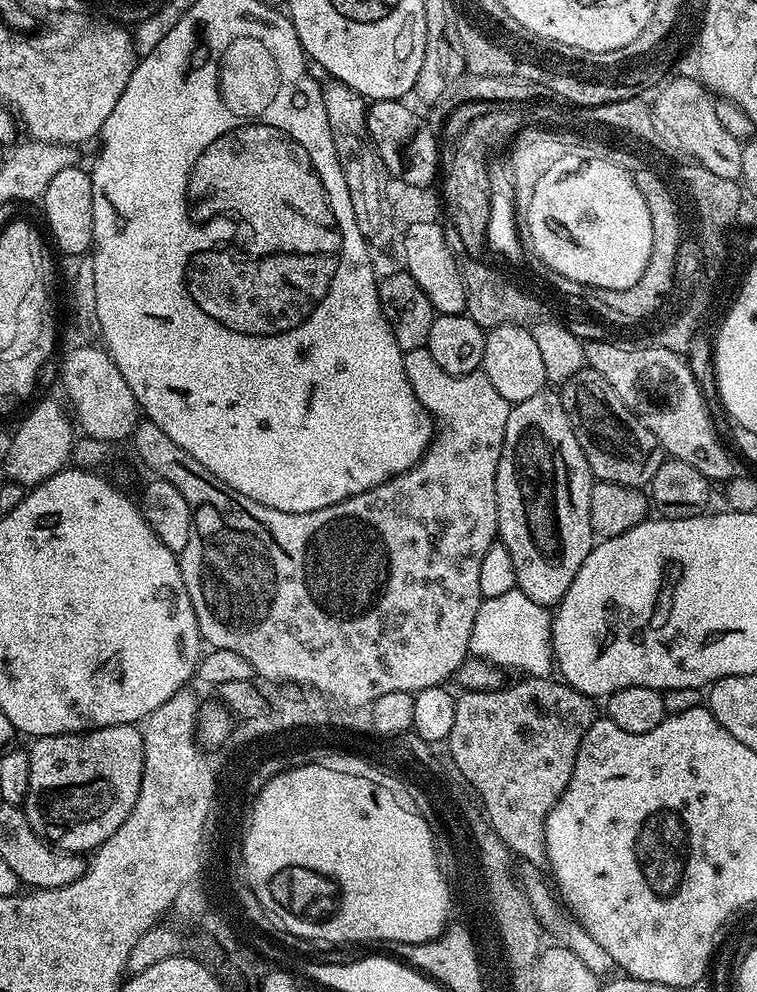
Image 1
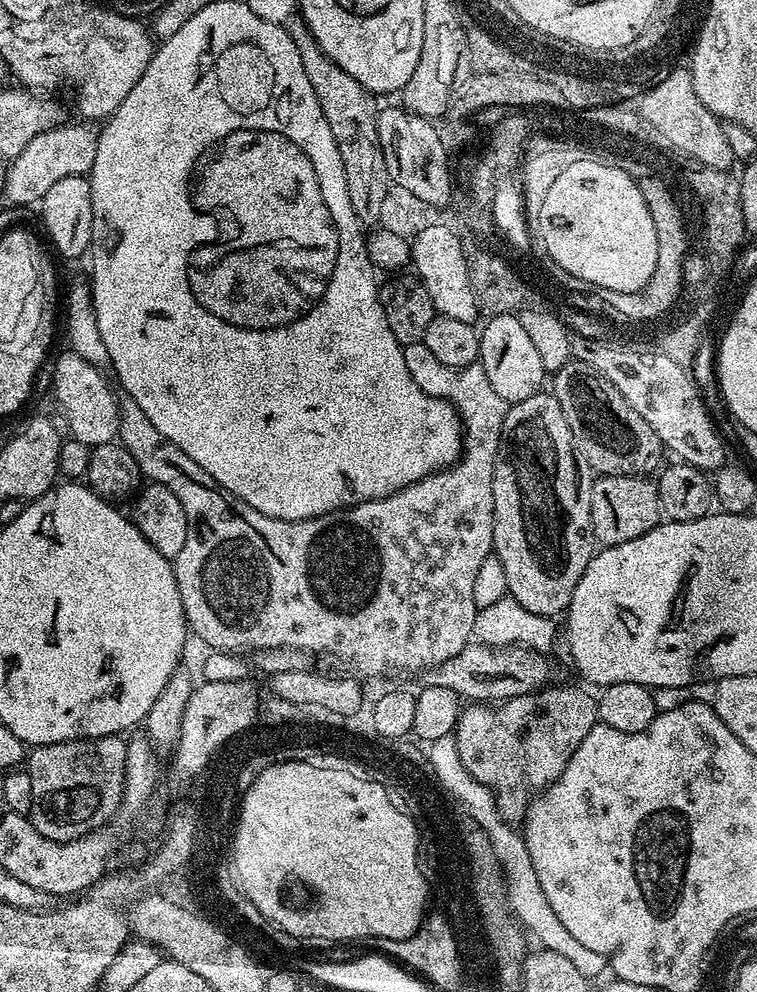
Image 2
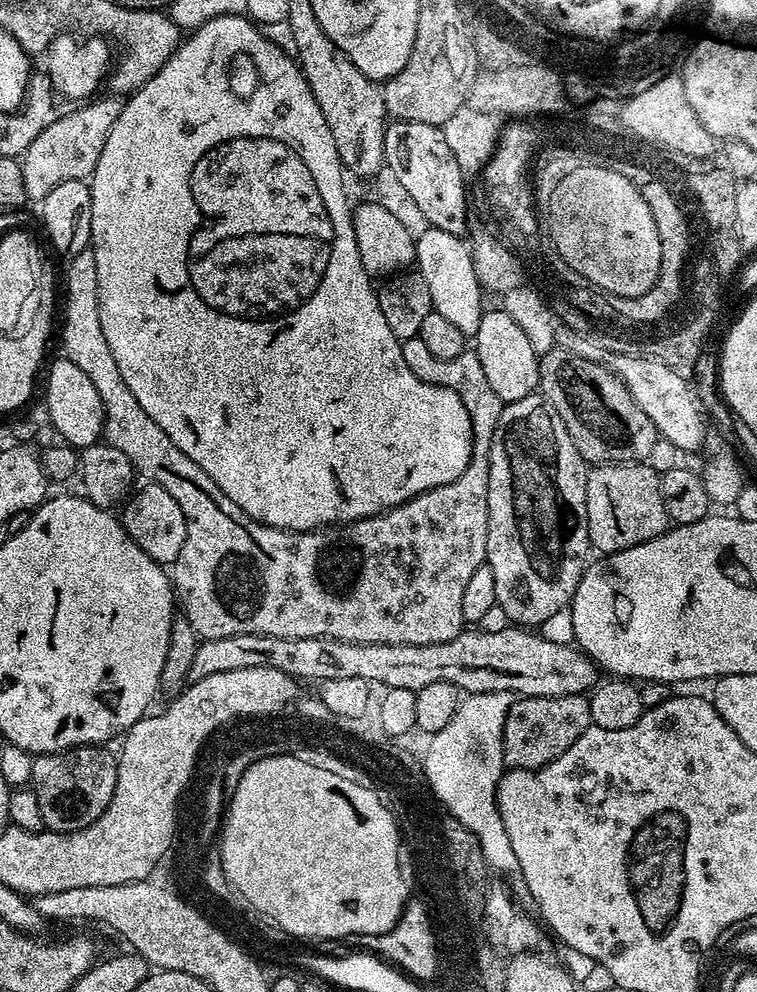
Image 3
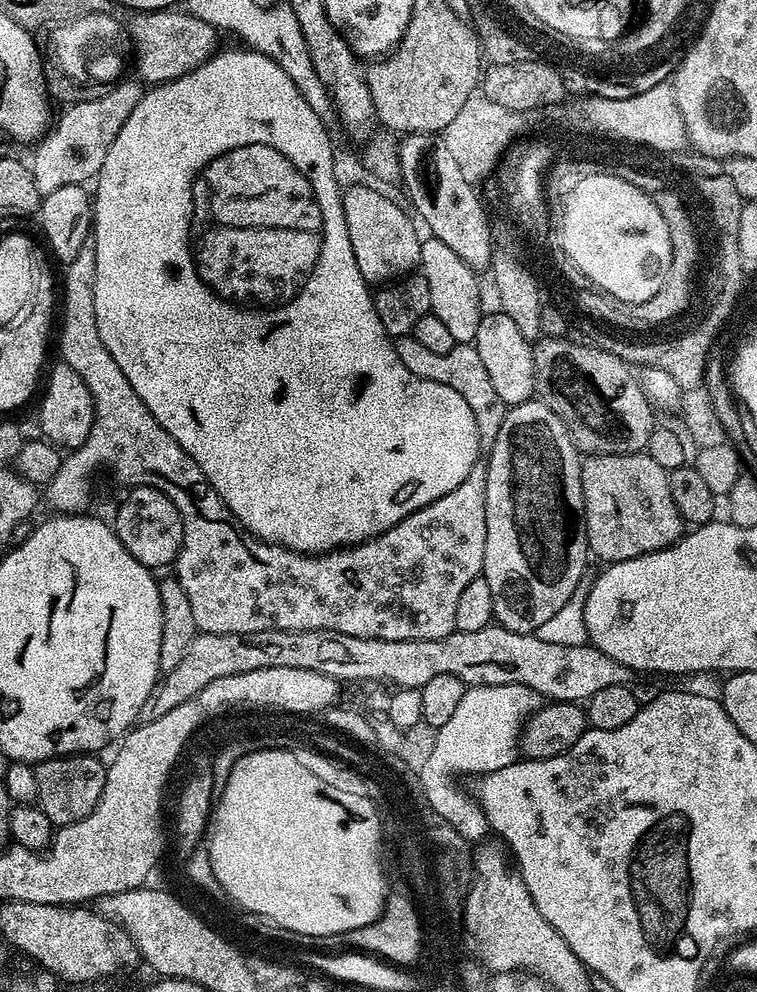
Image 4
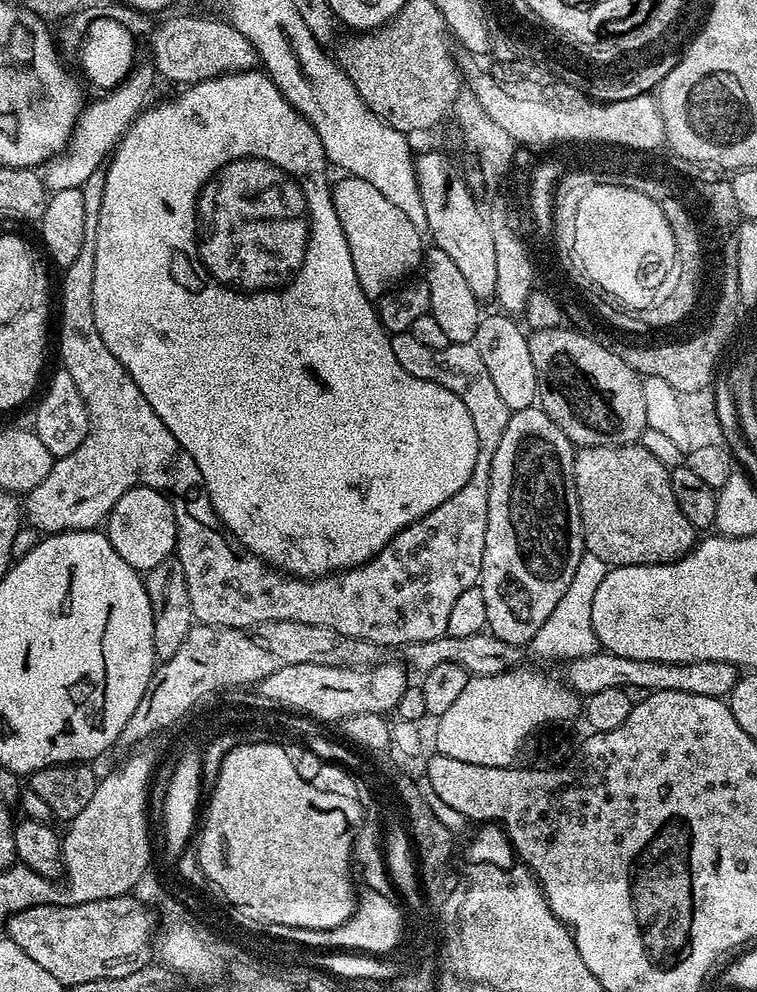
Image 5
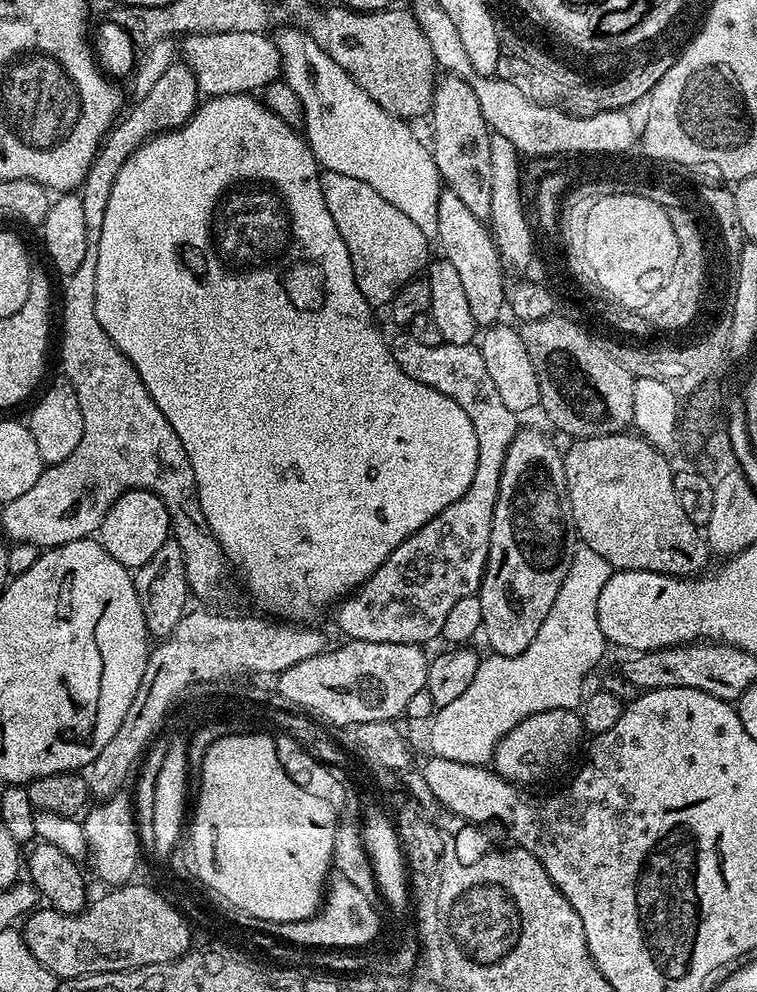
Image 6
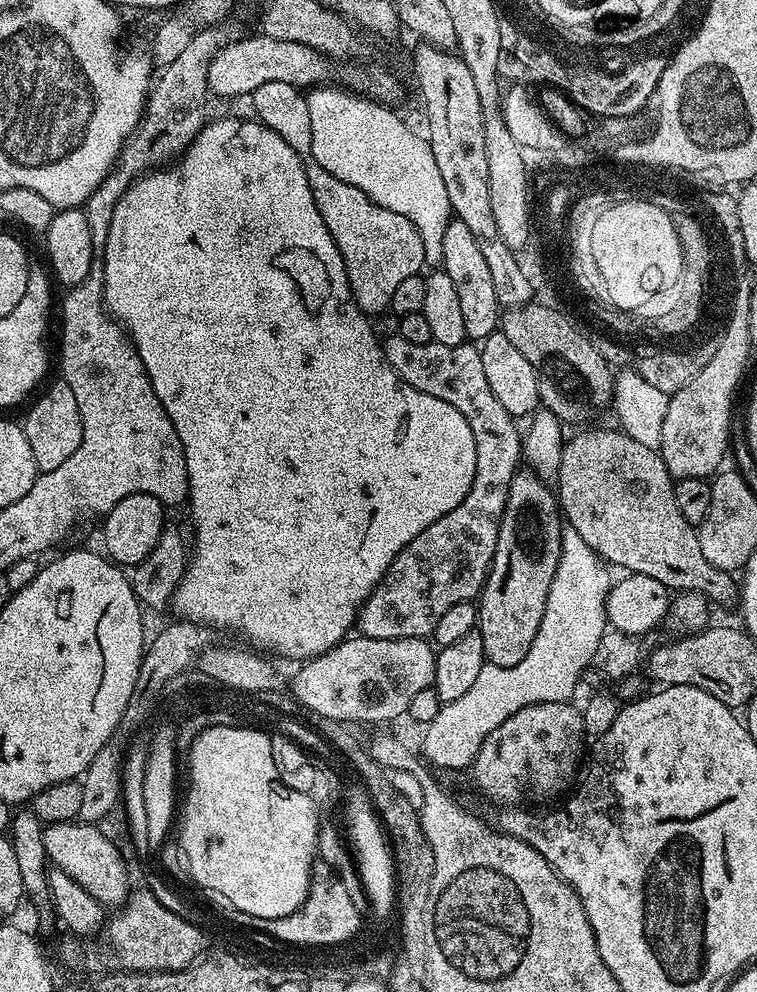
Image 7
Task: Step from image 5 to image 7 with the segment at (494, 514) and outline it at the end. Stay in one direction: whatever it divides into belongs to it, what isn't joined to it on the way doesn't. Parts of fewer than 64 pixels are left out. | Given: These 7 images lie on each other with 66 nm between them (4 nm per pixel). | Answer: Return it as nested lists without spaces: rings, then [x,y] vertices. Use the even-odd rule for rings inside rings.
[[[517,471],[510,482],[506,510],[498,530],[498,546],[478,597],[478,631],[487,663],[516,666],[530,650],[558,568],[561,542],[562,513],[557,493],[535,472]]]

